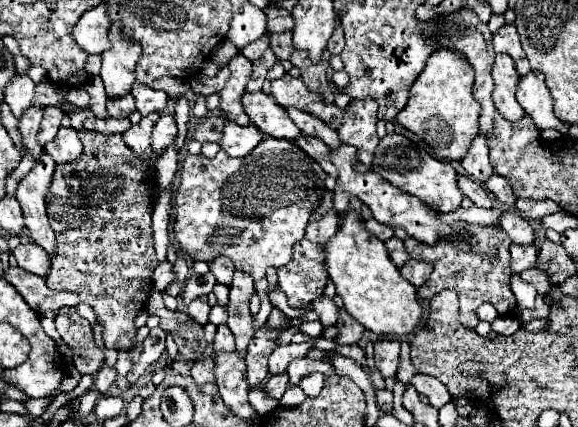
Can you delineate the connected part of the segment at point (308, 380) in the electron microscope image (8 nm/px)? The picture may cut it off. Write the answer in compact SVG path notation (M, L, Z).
M309 373L309 375L303 377L303 381L299 381L297 385L303 389L303 393L305 393L307 397L317 397L317 395L321 393L323 379L325 379L325 375L321 375L321 373Z

